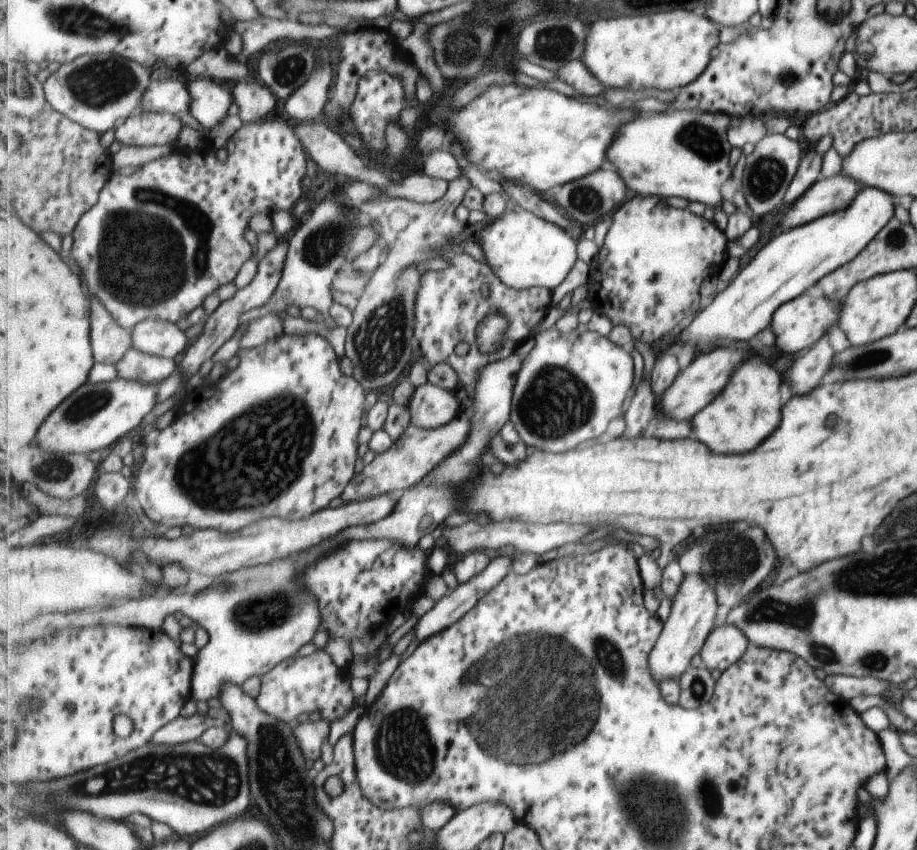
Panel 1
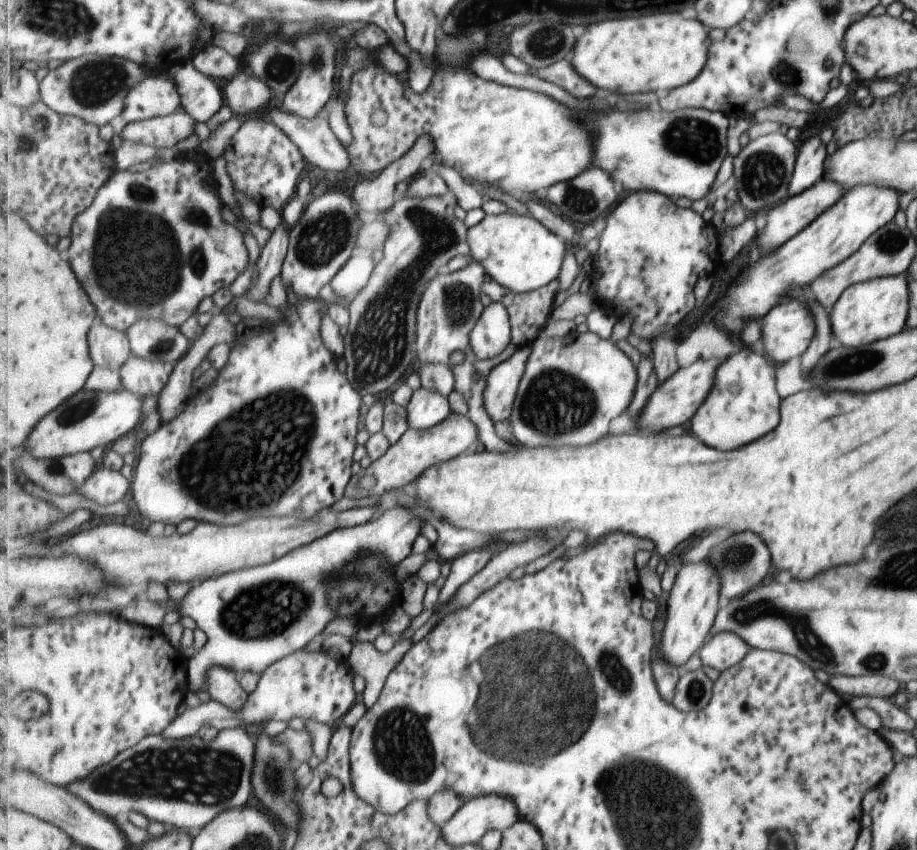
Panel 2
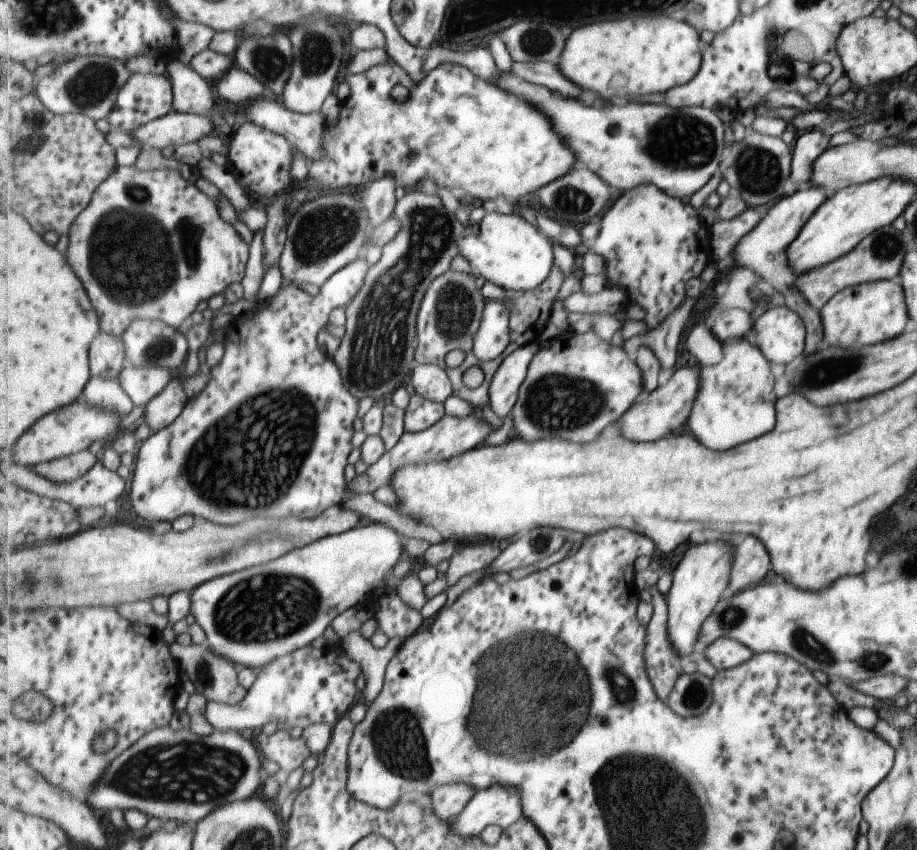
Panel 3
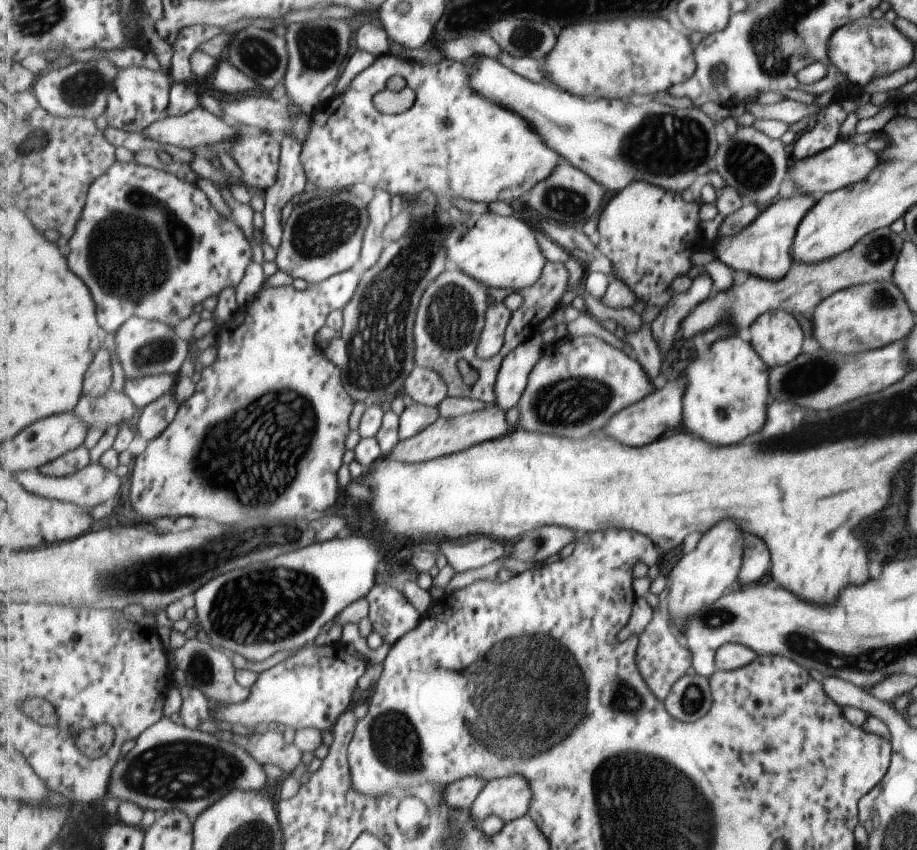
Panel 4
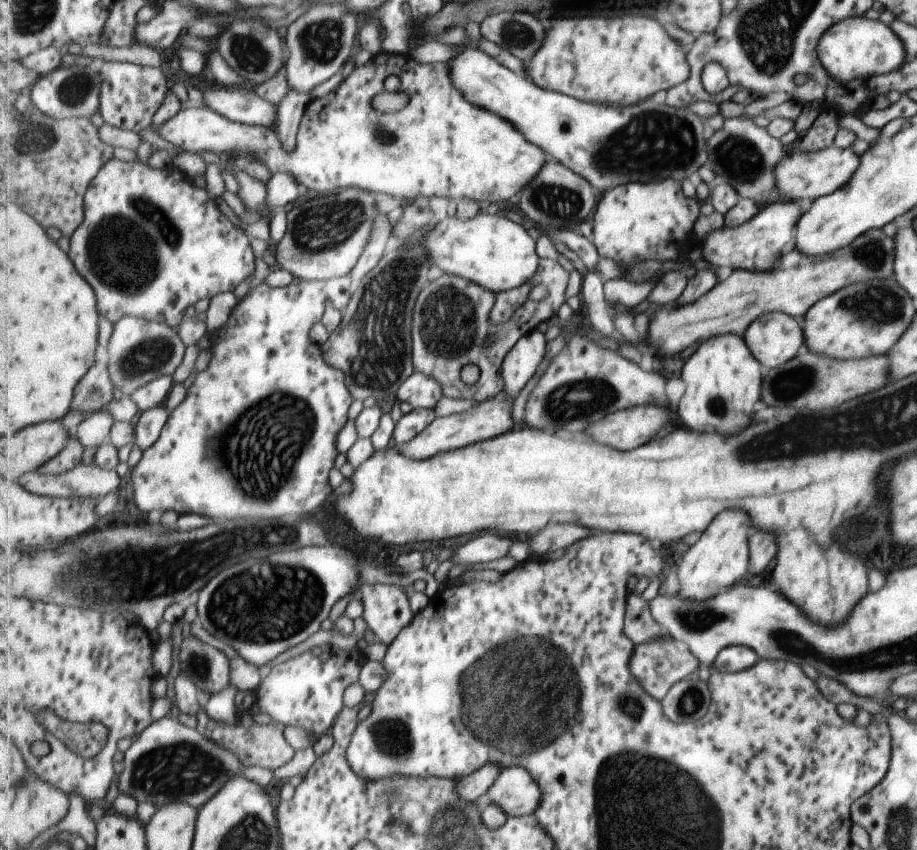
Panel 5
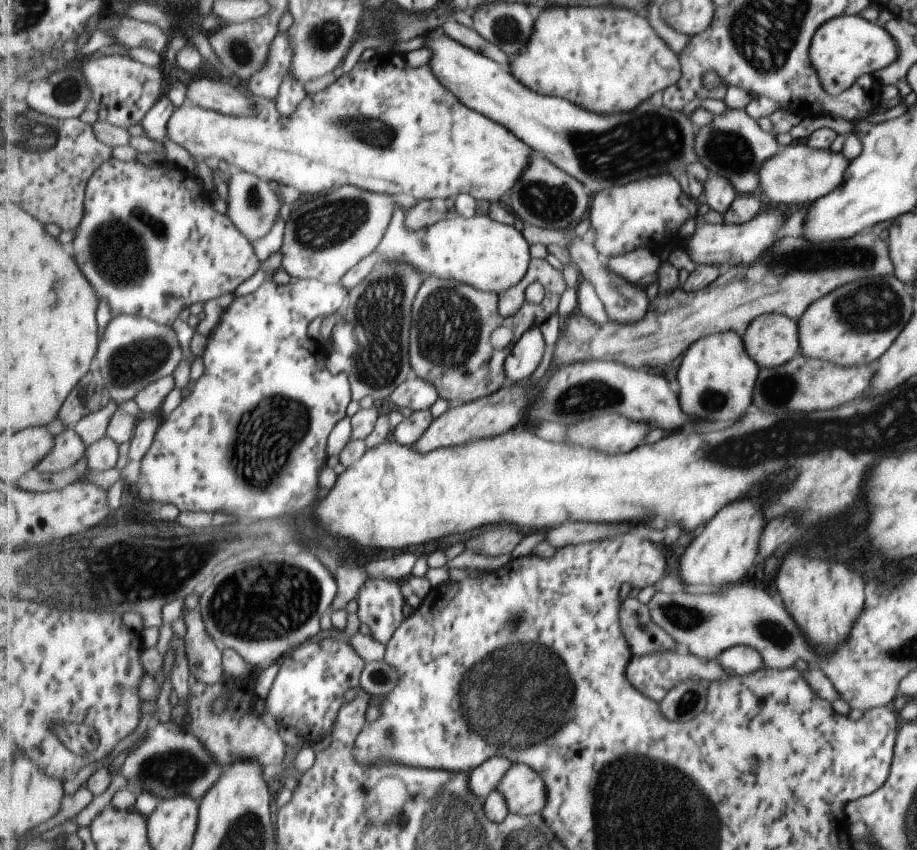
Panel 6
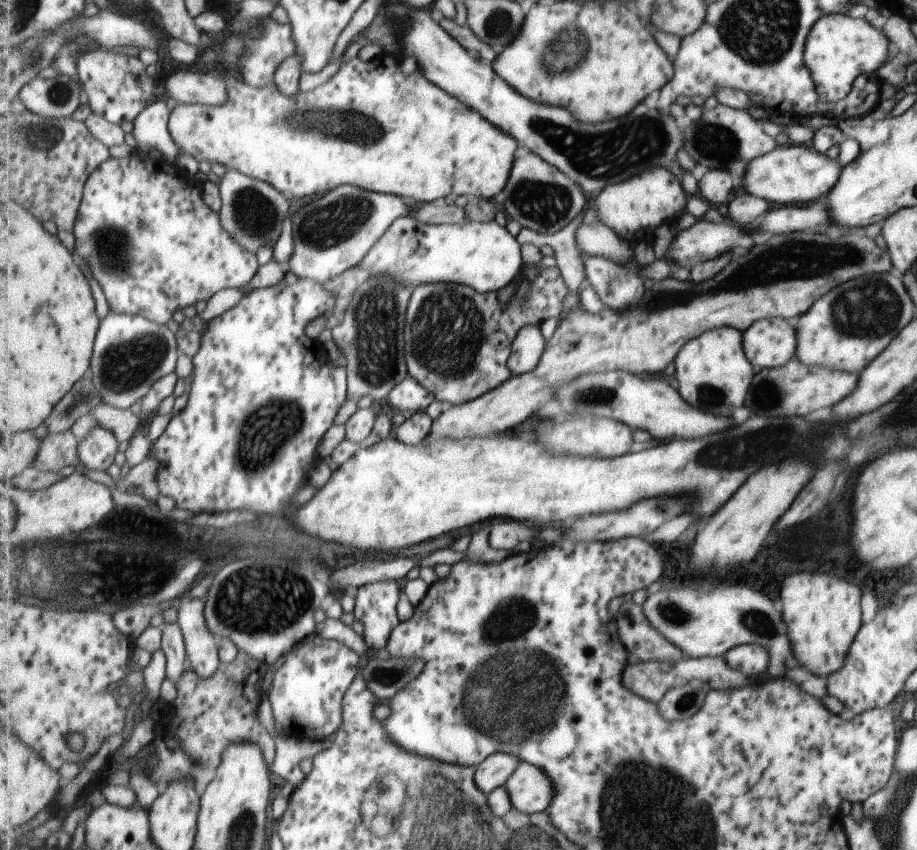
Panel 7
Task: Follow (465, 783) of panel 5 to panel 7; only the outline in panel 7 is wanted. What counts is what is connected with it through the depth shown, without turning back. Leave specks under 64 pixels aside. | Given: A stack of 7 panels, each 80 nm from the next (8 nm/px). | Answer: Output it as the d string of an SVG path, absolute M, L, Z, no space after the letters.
M498 752L483 761L476 770L476 783L485 794L493 792L497 787L502 787L513 776L520 765L517 755Z

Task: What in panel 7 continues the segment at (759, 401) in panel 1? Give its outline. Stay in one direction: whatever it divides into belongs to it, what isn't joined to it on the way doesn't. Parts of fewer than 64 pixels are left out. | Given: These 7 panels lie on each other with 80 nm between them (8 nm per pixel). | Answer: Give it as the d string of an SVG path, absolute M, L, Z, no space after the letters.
M721 327L687 342L674 356L674 377L679 385L679 396L687 404L724 417L731 416L735 408L745 402L753 380L753 366L747 360L742 348L742 333L731 327Z

